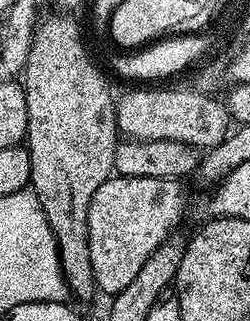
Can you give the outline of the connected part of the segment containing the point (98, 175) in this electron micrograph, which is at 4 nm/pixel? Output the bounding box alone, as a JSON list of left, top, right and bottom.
[23,16,119,300]

